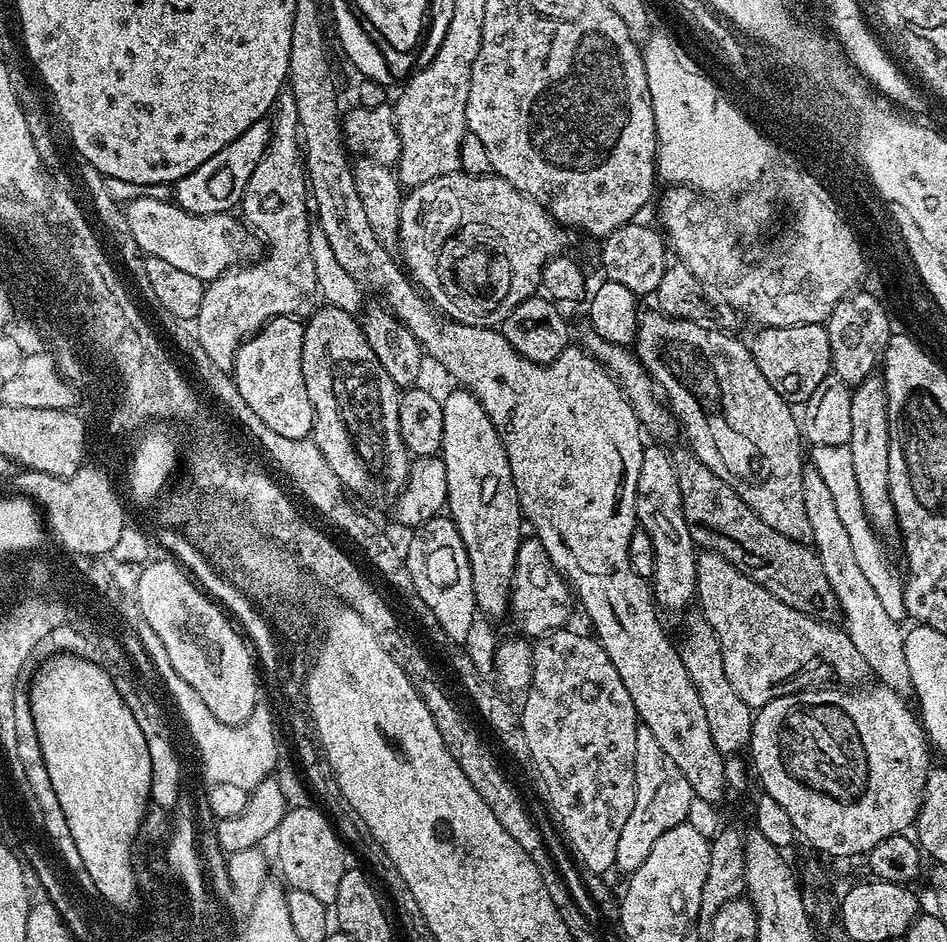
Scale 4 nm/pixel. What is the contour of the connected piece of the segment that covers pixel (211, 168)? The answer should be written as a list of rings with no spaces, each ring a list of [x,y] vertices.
[[[267,119],[254,122],[246,130],[242,130],[242,134],[234,138],[234,142],[222,146],[218,154],[206,158],[206,162],[202,162],[198,170],[176,181],[174,185],[175,203],[192,215],[231,213],[241,203],[246,184],[254,173],[254,168],[258,166],[259,160],[266,154],[271,136],[272,125]]]

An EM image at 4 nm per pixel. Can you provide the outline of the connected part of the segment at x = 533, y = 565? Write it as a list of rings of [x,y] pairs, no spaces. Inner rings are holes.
[[[535,538],[521,539],[520,545],[517,548],[516,565],[512,574],[512,590],[510,593],[510,612],[511,615],[516,615],[516,620],[520,623],[520,628],[525,637],[539,638],[545,632],[555,630],[557,628],[565,627],[568,621],[568,596],[570,600],[570,590],[565,584],[559,572],[553,568],[551,562],[548,560],[546,550],[540,541]]]

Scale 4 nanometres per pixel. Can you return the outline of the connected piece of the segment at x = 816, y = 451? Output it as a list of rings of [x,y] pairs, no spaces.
[[[847,444],[842,446],[815,446],[811,449],[812,460],[810,458],[811,467],[818,470],[818,474],[822,478],[822,482],[826,482],[827,489],[830,490],[831,497],[834,498],[834,506],[838,510],[838,518],[842,518],[842,526],[846,526],[846,534],[850,534],[850,546],[854,546],[854,555],[858,557],[858,566],[862,570],[862,574],[866,574],[866,579],[870,581],[870,586],[874,586],[874,594],[878,594],[878,599],[882,601],[882,606],[886,610],[886,614],[890,614],[890,618],[903,621],[908,616],[906,610],[906,602],[904,601],[904,581],[895,572],[888,568],[888,556],[884,553],[881,537],[870,526],[870,522],[866,518],[866,510],[862,510],[862,494],[858,494],[857,480],[854,479],[854,465],[850,458],[850,450]]]

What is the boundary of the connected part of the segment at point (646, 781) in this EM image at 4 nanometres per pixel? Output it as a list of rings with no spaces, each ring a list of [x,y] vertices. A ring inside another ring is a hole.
[[[643,726],[638,727],[638,742],[634,746],[634,774],[636,775],[636,793],[634,794],[634,810],[630,810],[630,818],[626,818],[626,826],[622,826],[622,834],[618,837],[618,850],[614,853],[615,871],[630,874],[646,862],[650,850],[666,830],[685,823],[689,819],[688,811],[694,805],[694,797],[690,782],[686,782],[686,774],[678,770],[678,766],[658,746],[654,734]]]

